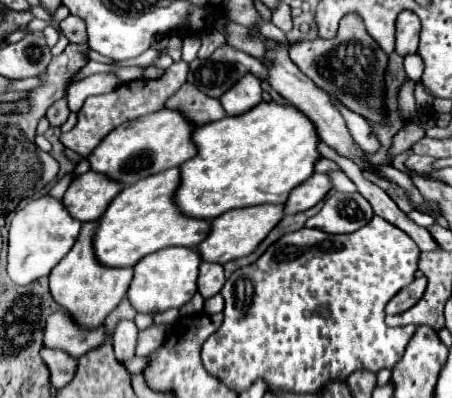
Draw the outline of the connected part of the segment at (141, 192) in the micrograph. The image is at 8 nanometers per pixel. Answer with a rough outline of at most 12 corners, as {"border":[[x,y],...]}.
{"border":[[179,169],[123,187],[97,221],[97,261],[133,267],[209,233],[173,203]]}

